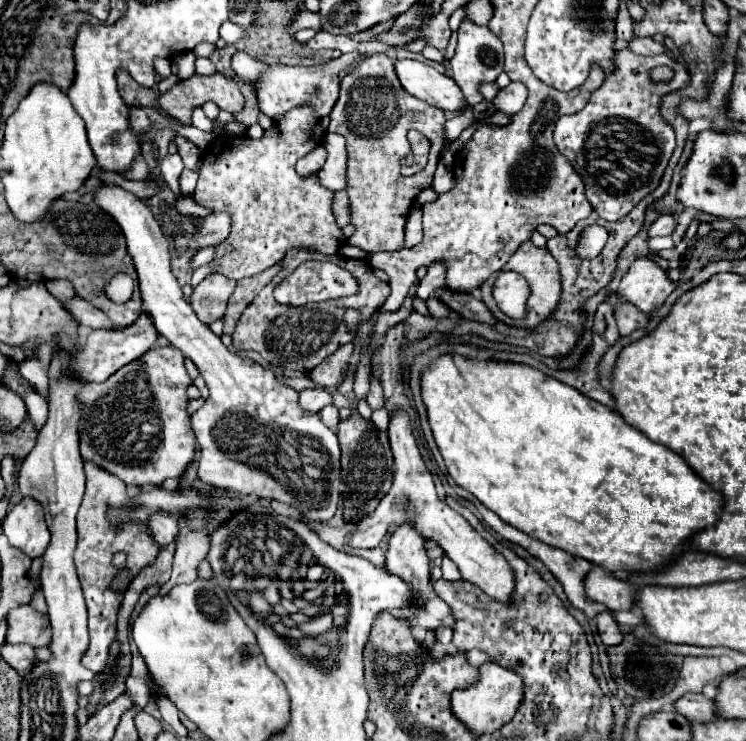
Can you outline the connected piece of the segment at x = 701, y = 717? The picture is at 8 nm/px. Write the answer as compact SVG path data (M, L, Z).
M688 692L674 702L674 712L686 716L688 722L706 722L714 718L714 702L708 700L704 694Z

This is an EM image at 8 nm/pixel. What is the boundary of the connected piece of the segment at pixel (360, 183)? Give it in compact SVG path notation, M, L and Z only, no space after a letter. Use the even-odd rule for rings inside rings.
M374 54L358 62L340 82L340 98L330 112L328 132L342 134L348 150L348 194L352 204L352 220L356 232L348 238L350 246L360 248L366 254L382 250L404 248L404 224L410 206L418 192L430 186L442 146L444 146L444 110L406 94L400 86L394 60L386 54ZM408 130L422 132L432 148L424 170L414 176L400 174L400 160L408 152Z

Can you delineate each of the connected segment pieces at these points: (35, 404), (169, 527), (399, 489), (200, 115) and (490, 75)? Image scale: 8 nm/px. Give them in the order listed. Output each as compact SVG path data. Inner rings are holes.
M26 392L24 402L26 402L28 414L30 414L34 426L40 430L42 424L46 422L46 416L48 416L48 402L40 394L36 394L36 392Z
M164 510L160 512L154 512L148 516L148 526L152 530L152 538L164 546L168 542L174 542L176 536L178 536L178 526L176 526L176 520L170 518L170 514L166 514Z
M396 412L390 418L388 436L390 436L390 446L392 446L392 454L394 454L394 468L396 468L394 484L392 484L390 492L386 494L386 498L382 498L382 502L378 504L374 514L358 524L352 540L350 540L350 546L374 548L380 544L380 540L388 532L392 532L392 528L398 528L402 524L410 524L416 532L420 532L428 540L434 540L438 546L442 546L446 556L450 560L454 560L456 566L460 568L464 580L478 584L492 598L496 598L500 602L508 602L510 594L512 594L512 586L514 586L512 584L512 576L514 576L512 568L506 564L504 556L500 552L496 552L468 524L466 518L462 518L458 512L454 512L446 502L442 502L438 498L432 474L424 466L424 460L418 452L414 436L412 436L410 420L404 412Z
M202 107L194 109L192 114L192 125L206 132L212 131L212 122L206 118Z
M464 20L458 28L458 46L456 46L456 54L450 60L450 64L452 64L454 80L462 88L462 92L466 96L466 102L470 106L476 106L476 104L484 102L482 94L478 92L478 86L482 82L494 82L496 76L502 72L502 66L504 66L502 40L488 26L478 26L470 20Z

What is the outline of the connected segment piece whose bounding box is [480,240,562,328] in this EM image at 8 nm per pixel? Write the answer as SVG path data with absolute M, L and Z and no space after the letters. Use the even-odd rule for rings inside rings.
M528 240L528 242L524 242L524 244L514 252L514 256L508 260L508 264L506 264L502 270L494 272L494 274L480 286L480 298L482 298L484 304L490 308L490 312L496 316L496 320L500 320L500 322L504 322L504 324L508 324L508 326L532 328L534 324L542 322L542 318L550 316L550 312L554 310L554 306L556 306L556 302L558 302L560 290L562 290L562 288L560 288L560 284L558 284L558 266L556 266L556 260L550 256L550 252L548 252L546 248L538 248L538 246L534 246L534 244ZM504 270L512 270L512 272L516 272L516 274L522 274L522 276L526 278L528 286L530 286L530 296L528 296L528 302L526 302L526 316L520 318L520 320L512 320L512 318L508 318L506 314L502 314L500 308L496 306L494 296L492 296L492 282L496 280L496 274L500 274L500 272L504 272Z

